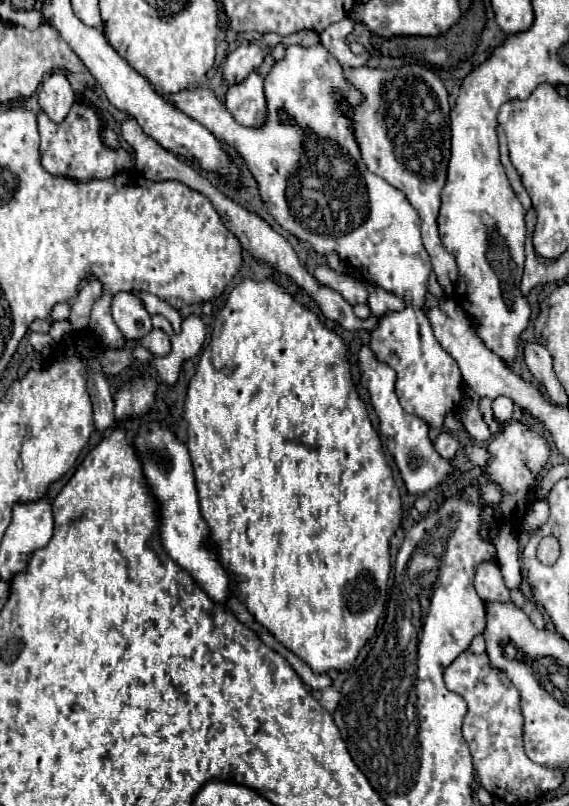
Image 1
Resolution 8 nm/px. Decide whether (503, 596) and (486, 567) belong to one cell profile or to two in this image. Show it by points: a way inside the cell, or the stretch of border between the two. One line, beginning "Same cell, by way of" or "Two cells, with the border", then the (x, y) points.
Same cell, by way of (504, 595), (491, 576)

